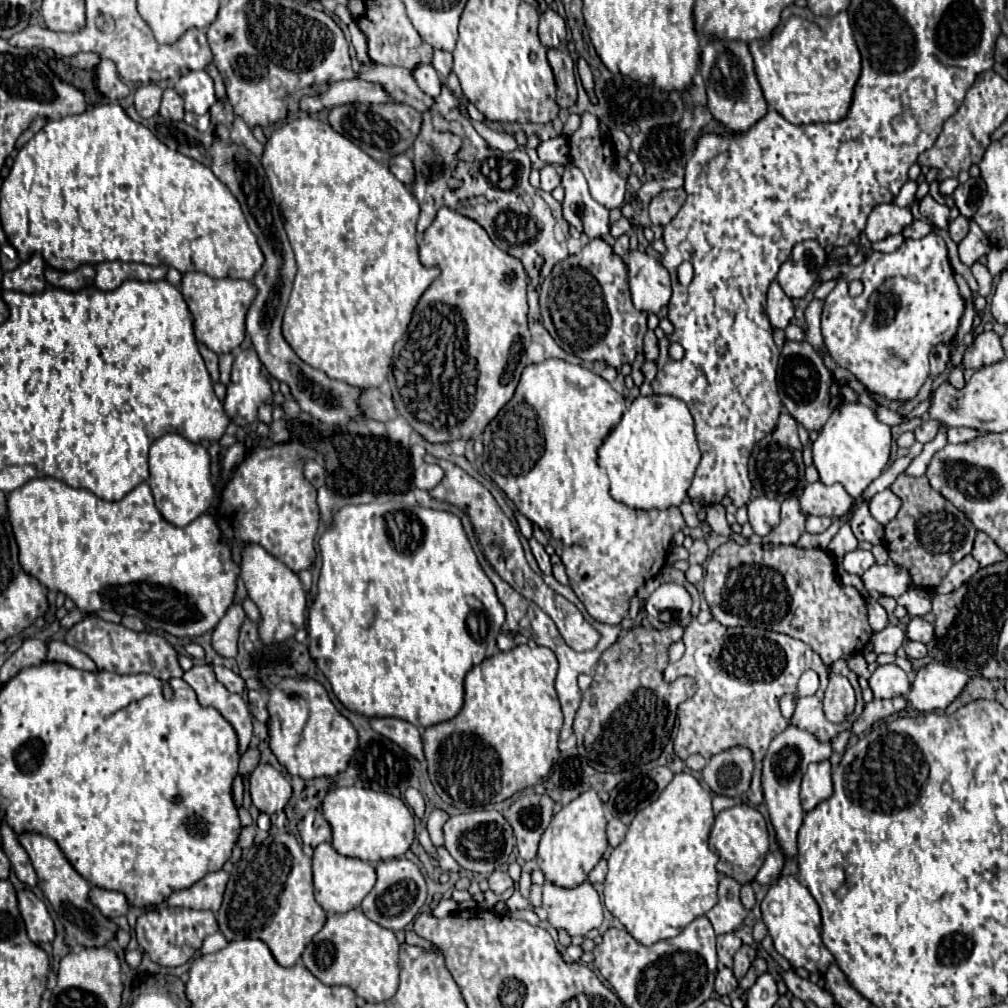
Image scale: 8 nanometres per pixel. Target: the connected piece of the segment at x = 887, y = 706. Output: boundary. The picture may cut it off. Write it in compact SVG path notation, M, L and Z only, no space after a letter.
M894 698L890 700L873 699L865 705L859 719L854 722L851 730L855 735L861 735L871 729L871 726L894 712L899 712L907 706L907 700Z

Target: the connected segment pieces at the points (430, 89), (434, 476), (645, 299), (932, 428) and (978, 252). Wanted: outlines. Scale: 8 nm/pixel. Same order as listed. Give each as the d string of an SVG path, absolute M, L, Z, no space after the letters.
M417 64L417 68L411 70L415 82L419 84L419 88L429 94L429 96L439 96L441 92L441 78L439 74L435 72L435 68L431 64Z
M421 464L415 472L415 486L421 490L431 490L443 480L443 470L437 464Z
M629 252L629 288L633 304L637 310L647 314L657 314L667 306L671 298L671 280L669 272L657 258L647 256L645 252Z
M935 420L923 422L919 428L915 428L915 440L921 442L921 444L931 442L935 438L935 434L937 434L937 428L939 428L939 422L935 422Z
M971 222L969 234L959 242L959 258L961 258L961 262L971 266L981 256L987 256L989 250L991 250L989 238L981 232L981 228L975 222Z

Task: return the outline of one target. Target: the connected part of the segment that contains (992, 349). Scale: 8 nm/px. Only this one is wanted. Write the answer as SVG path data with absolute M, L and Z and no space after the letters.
M993 330L981 332L975 336L973 346L963 354L963 366L965 368L981 368L987 364L995 364L1005 358L1005 350L1001 344L1001 336Z

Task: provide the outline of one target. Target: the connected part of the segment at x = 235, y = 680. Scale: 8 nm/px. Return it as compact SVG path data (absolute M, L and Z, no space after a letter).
M213 666L213 670L215 670L217 680L219 680L229 692L243 694L243 690L245 690L245 680L243 680L239 674L231 672L231 670L225 668L225 666Z

